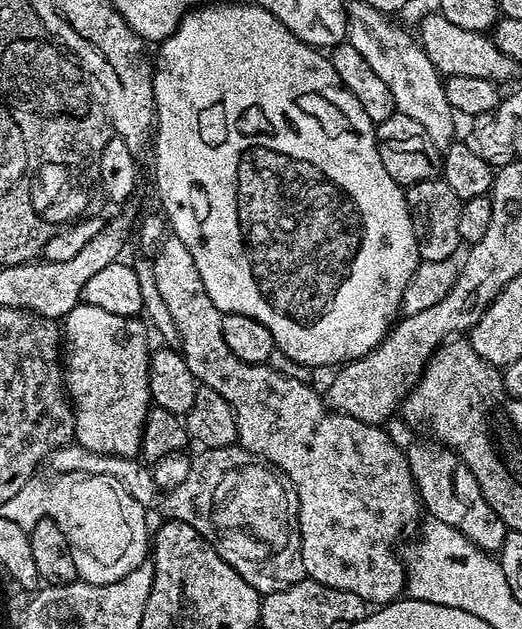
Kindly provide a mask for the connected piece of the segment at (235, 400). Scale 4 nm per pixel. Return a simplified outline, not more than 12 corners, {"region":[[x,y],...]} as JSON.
{"region":[[191,250],[153,288],[237,444],[299,498],[306,577],[369,606],[423,505],[384,427],[235,358]]}

